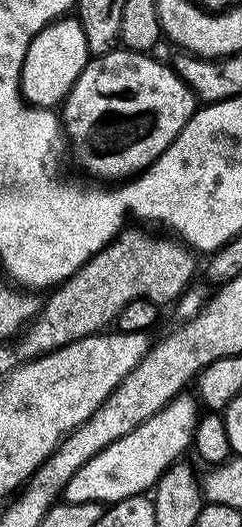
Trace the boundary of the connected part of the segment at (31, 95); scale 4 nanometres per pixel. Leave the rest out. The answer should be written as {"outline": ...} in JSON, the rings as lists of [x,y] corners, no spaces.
{"outline":[[[75,18],[53,20],[30,42],[20,71],[20,95],[34,108],[51,108],[63,105],[69,90],[88,65],[90,57],[86,34]]]}

